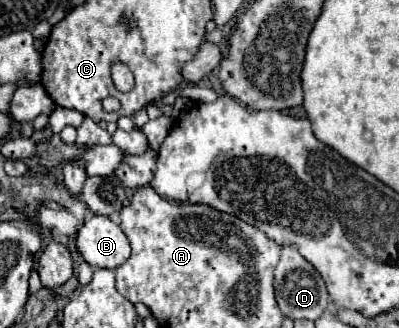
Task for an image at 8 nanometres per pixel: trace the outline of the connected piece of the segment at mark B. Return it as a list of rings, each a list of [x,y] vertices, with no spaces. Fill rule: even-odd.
[[[93,215],[83,223],[77,235],[77,247],[83,259],[93,267],[115,269],[131,255],[127,235],[105,215]]]

